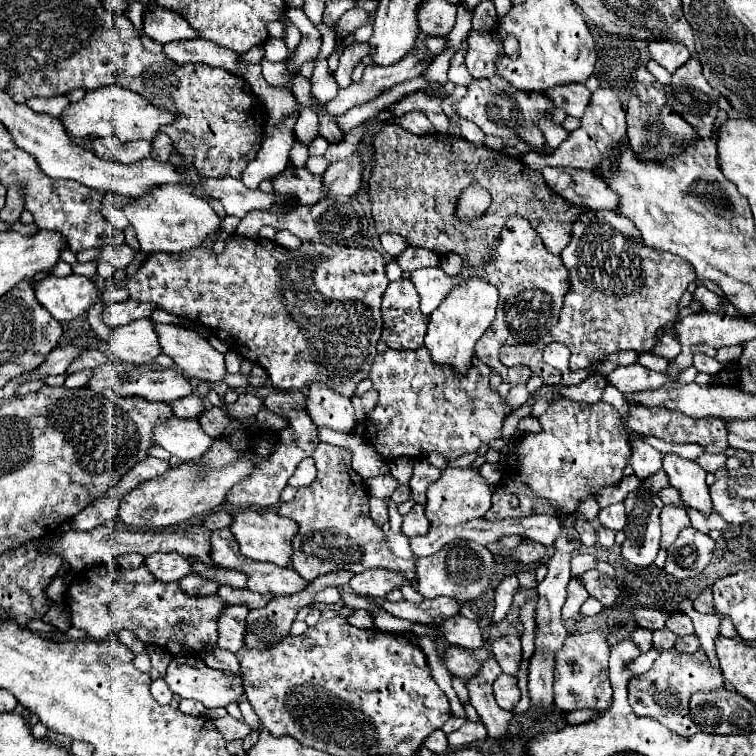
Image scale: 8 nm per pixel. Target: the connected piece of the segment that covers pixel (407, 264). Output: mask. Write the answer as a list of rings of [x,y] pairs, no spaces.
[[[408,246],[400,256],[396,256],[396,262],[402,270],[414,272],[418,268],[426,268],[426,266],[436,266],[440,262],[440,256],[436,252],[430,252],[426,248],[412,248]]]

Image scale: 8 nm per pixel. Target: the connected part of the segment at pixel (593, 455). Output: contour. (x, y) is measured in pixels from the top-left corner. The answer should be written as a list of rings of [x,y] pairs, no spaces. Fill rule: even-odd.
[[[558,400],[558,402],[554,402],[554,404],[550,404],[550,408],[548,408],[540,418],[538,418],[538,422],[540,422],[540,426],[542,426],[542,430],[540,430],[538,434],[526,434],[526,436],[514,440],[514,448],[516,448],[516,460],[518,460],[518,464],[516,464],[516,468],[510,468],[506,480],[504,480],[500,486],[494,488],[494,494],[492,494],[492,506],[490,506],[490,510],[486,512],[486,516],[484,516],[486,520],[526,518],[526,516],[532,516],[532,514],[550,514],[550,516],[556,516],[556,518],[560,518],[560,516],[568,516],[568,514],[574,514],[574,512],[576,512],[576,508],[578,508],[578,504],[580,504],[582,500],[586,500],[586,498],[590,498],[590,496],[596,496],[604,486],[614,486],[614,484],[618,484],[620,478],[624,476],[624,466],[626,466],[628,458],[630,458],[630,442],[628,442],[628,438],[626,438],[626,428],[624,428],[624,424],[622,424],[622,420],[620,420],[618,410],[612,408],[612,406],[606,404],[606,402],[582,404],[582,402],[576,402],[576,400]],[[512,498],[518,498],[518,500],[520,500],[520,504],[518,504],[516,508],[510,504]]]

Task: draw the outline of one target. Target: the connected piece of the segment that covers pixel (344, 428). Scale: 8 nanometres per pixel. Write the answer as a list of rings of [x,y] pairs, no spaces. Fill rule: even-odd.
[[[322,384],[310,386],[308,414],[316,426],[326,426],[342,434],[352,434],[358,422],[350,398],[338,396],[334,390]]]

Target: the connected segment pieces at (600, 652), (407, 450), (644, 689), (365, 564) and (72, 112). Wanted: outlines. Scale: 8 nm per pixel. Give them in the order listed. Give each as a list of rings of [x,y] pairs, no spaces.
[[[588,632],[588,634],[568,634],[562,650],[556,652],[556,678],[554,678],[554,704],[560,710],[572,712],[582,708],[592,710],[608,710],[612,704],[612,688],[608,680],[608,658],[610,648],[606,644],[604,634]]]
[[[426,346],[376,354],[370,380],[380,392],[380,400],[368,414],[366,440],[388,460],[400,456],[422,458],[430,452],[438,452],[446,460],[472,454],[488,440],[502,436],[502,420],[512,412],[476,368],[470,368],[470,376],[454,378],[446,368],[430,360]]]
[[[676,648],[662,652],[652,668],[640,676],[634,676],[628,684],[628,702],[632,706],[632,710],[636,712],[636,716],[648,716],[658,720],[660,724],[664,724],[668,730],[678,732],[680,736],[692,736],[692,720],[686,714],[688,712],[688,700],[692,696],[692,692],[708,692],[714,688],[724,686],[720,672],[708,662],[706,654],[702,650],[694,652],[694,654],[684,654],[678,652]]]
[[[318,444],[312,458],[318,470],[316,480],[310,486],[300,488],[290,502],[280,504],[278,508],[282,516],[296,520],[300,526],[300,532],[294,538],[292,570],[306,580],[336,570],[352,570],[356,574],[370,568],[390,568],[396,572],[414,570],[414,562],[402,560],[388,550],[384,532],[374,526],[368,510],[370,498],[364,480],[352,468],[350,452],[332,444]]]
[[[104,86],[92,92],[86,92],[86,96],[70,104],[60,118],[66,132],[76,138],[96,138],[96,136],[116,136],[122,142],[136,142],[136,140],[148,140],[152,142],[162,126],[178,122],[178,112],[170,112],[164,108],[158,108],[150,104],[142,94],[130,92],[126,88],[118,86]]]

